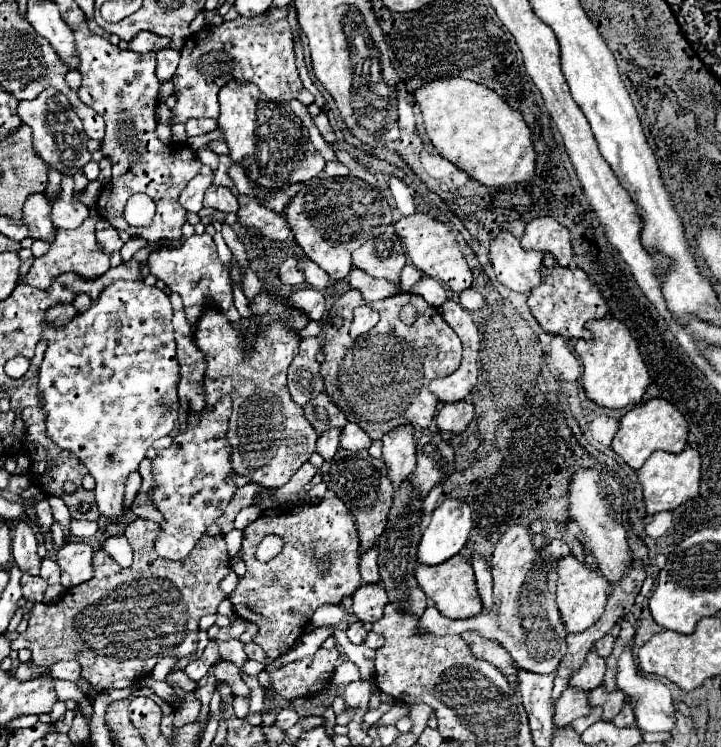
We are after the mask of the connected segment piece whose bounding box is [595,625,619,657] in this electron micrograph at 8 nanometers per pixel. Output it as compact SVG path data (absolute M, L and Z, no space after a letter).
M615 625L603 639L599 639L595 643L595 651L597 651L599 657L609 657L611 649L613 649L613 641L617 639L617 635L619 635L619 625Z

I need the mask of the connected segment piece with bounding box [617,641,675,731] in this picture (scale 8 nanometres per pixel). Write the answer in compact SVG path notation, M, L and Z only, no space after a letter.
M633 641L625 647L625 651L621 653L619 661L617 661L617 689L625 693L625 697L629 699L629 703L635 703L635 719L637 719L637 727L641 731L671 731L673 729L673 699L669 689L659 683L659 681L651 681L647 677L643 677L641 673L637 673L635 667L635 657L633 657Z

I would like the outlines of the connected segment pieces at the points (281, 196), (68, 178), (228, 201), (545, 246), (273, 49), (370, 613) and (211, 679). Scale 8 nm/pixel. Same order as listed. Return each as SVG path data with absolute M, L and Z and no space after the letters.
M305 183L289 185L289 187L287 187L287 191L279 191L275 197L265 199L265 201L263 201L263 205L265 205L265 207L269 207L271 211L275 211L275 213L281 213L281 211L287 207L287 203L293 199L293 195L303 187L305 187Z
M62 175L61 197L51 203L51 221L57 229L77 229L87 215L89 209L73 199L74 181L71 175Z
M211 185L205 193L205 207L213 207L221 213L235 213L237 211L237 197L227 187Z
M539 217L527 223L521 247L531 251L551 253L561 267L567 267L573 257L569 231L553 217Z
M271 7L257 19L237 17L189 37L181 49L181 63L173 75L173 93L177 95L177 105L171 109L175 119L173 123L187 123L193 117L217 119L217 93L229 81L255 83L269 99L287 103L297 99L309 107L313 103L313 95L305 91L295 67L295 39L287 13L287 7Z
M363 585L361 589L355 591L353 595L353 613L359 621L369 621L369 623L375 623L383 617L383 607L387 605L387 593L381 585Z
M209 675L207 677L207 683L205 685L201 685L201 687L197 687L197 691L195 691L195 699L197 701L201 701L201 713L199 713L199 717L197 717L197 721L205 727L205 721L207 721L207 713L209 713L209 701L211 701L211 695L213 695L213 691L215 691L215 675Z

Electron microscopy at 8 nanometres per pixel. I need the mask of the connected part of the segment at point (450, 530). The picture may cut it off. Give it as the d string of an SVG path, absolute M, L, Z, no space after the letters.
M445 499L431 515L431 523L425 529L417 561L423 565L439 565L457 555L471 529L471 509L467 503L457 499Z

